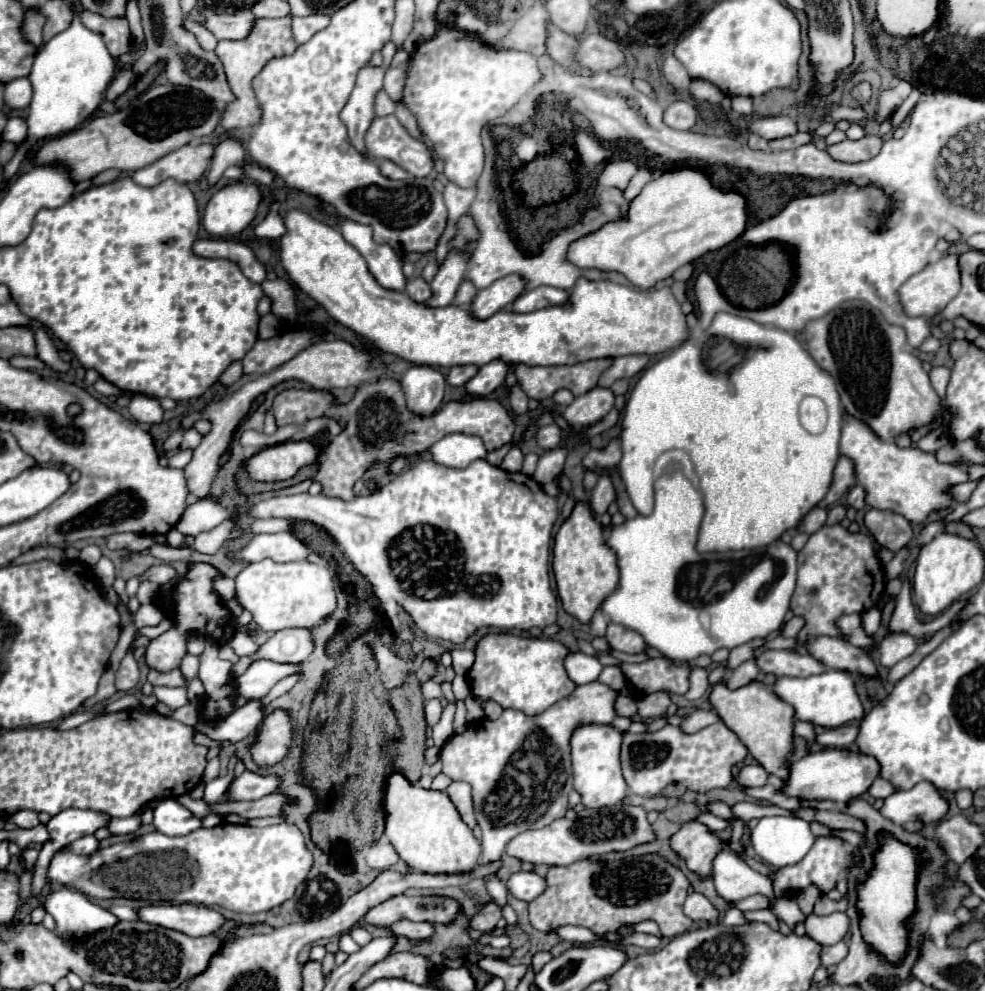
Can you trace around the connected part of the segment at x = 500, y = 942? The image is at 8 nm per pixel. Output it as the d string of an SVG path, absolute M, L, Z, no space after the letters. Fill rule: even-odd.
M484 934L484 936L480 936L476 942L478 942L478 944L488 944L488 946L493 948L502 949L510 944L510 938L505 934L497 937Z

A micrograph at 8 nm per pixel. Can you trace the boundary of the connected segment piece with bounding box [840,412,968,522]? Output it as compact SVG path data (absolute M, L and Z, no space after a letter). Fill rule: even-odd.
M848 412L842 416L840 454L852 460L856 484L862 484L868 506L892 510L910 522L924 522L930 512L950 506L952 496L946 492L948 486L968 480L968 474L962 468L940 464L930 452L922 452L914 446L900 448L894 442L880 440L866 422L850 416Z

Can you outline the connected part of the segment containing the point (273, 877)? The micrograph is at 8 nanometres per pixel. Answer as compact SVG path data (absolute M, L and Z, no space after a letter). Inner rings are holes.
M220 824L214 828L200 828L188 836L166 836L152 832L138 836L132 842L122 842L98 850L90 856L78 856L68 850L54 854L48 866L48 880L52 884L62 882L78 892L90 894L94 898L138 898L152 902L176 902L176 904L202 904L202 906L220 906L232 912L256 914L268 912L286 900L290 900L296 888L306 880L314 864L312 852L306 848L304 834L294 824L278 824L266 828L252 828L242 824Z

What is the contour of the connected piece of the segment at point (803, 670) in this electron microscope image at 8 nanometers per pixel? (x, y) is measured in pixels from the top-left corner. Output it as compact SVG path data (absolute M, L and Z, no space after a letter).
M764 650L754 658L762 672L774 676L812 676L822 672L822 664L810 654L798 654L790 650Z

